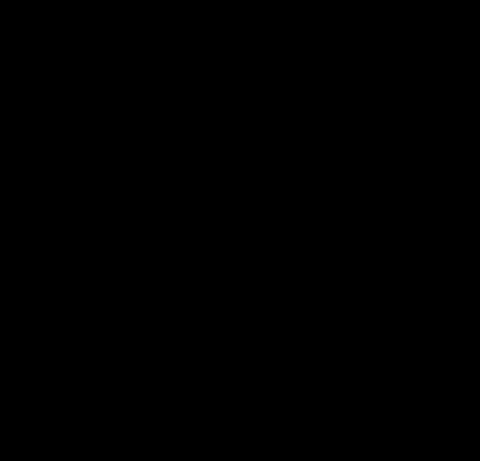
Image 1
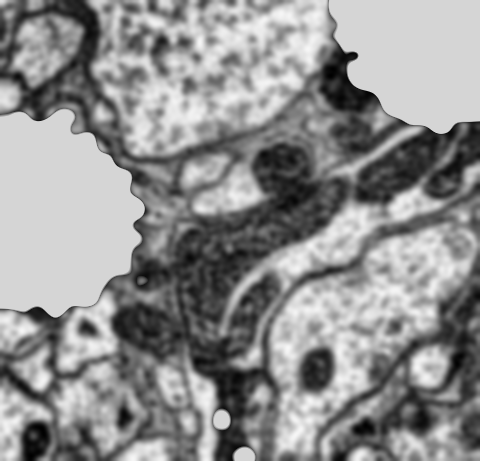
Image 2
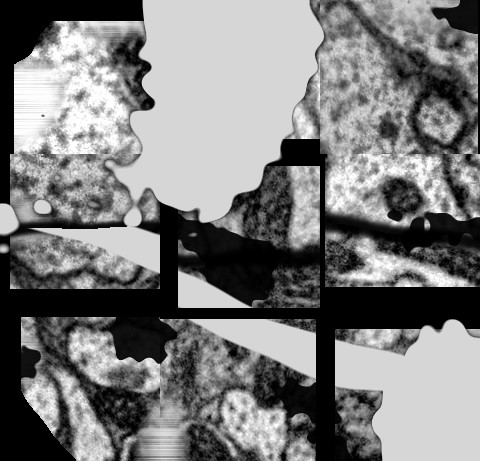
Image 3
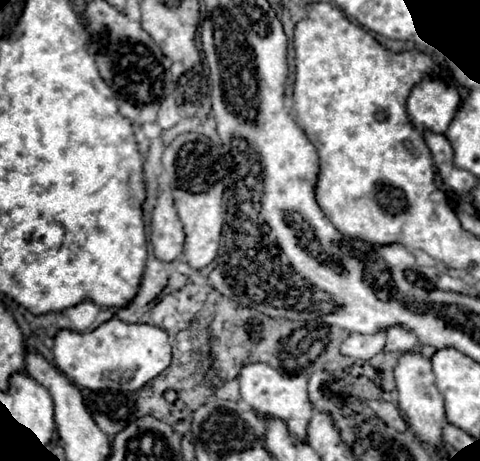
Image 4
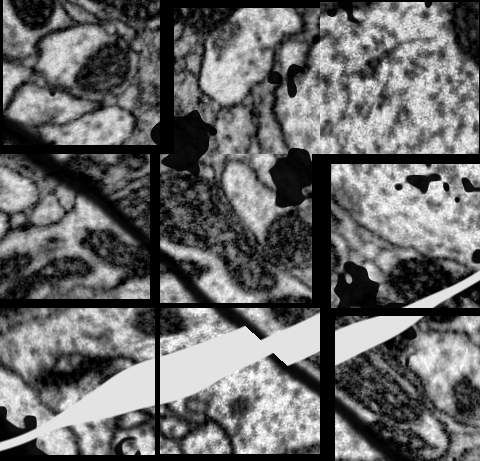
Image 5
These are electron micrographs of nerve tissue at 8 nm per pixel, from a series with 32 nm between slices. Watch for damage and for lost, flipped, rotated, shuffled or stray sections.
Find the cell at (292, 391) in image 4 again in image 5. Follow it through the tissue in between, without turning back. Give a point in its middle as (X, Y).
(105, 129)

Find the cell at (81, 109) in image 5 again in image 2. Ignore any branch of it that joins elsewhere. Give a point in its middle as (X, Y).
(34, 371)

